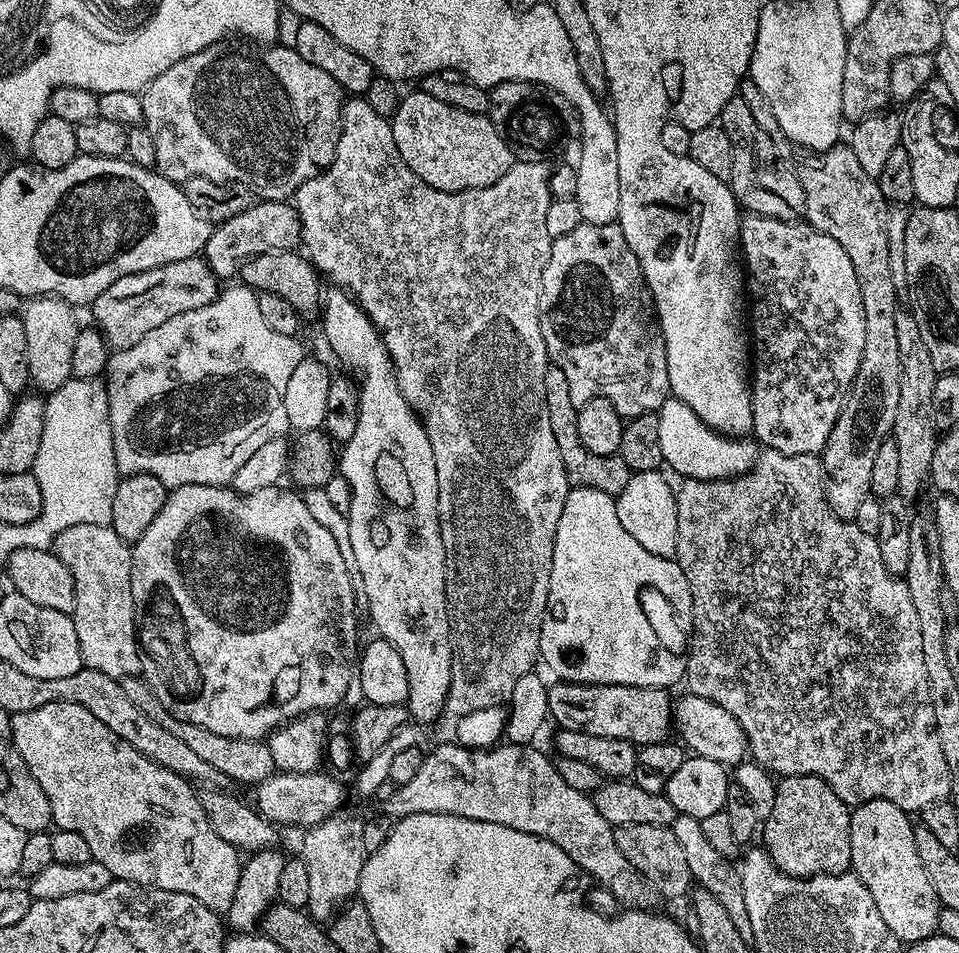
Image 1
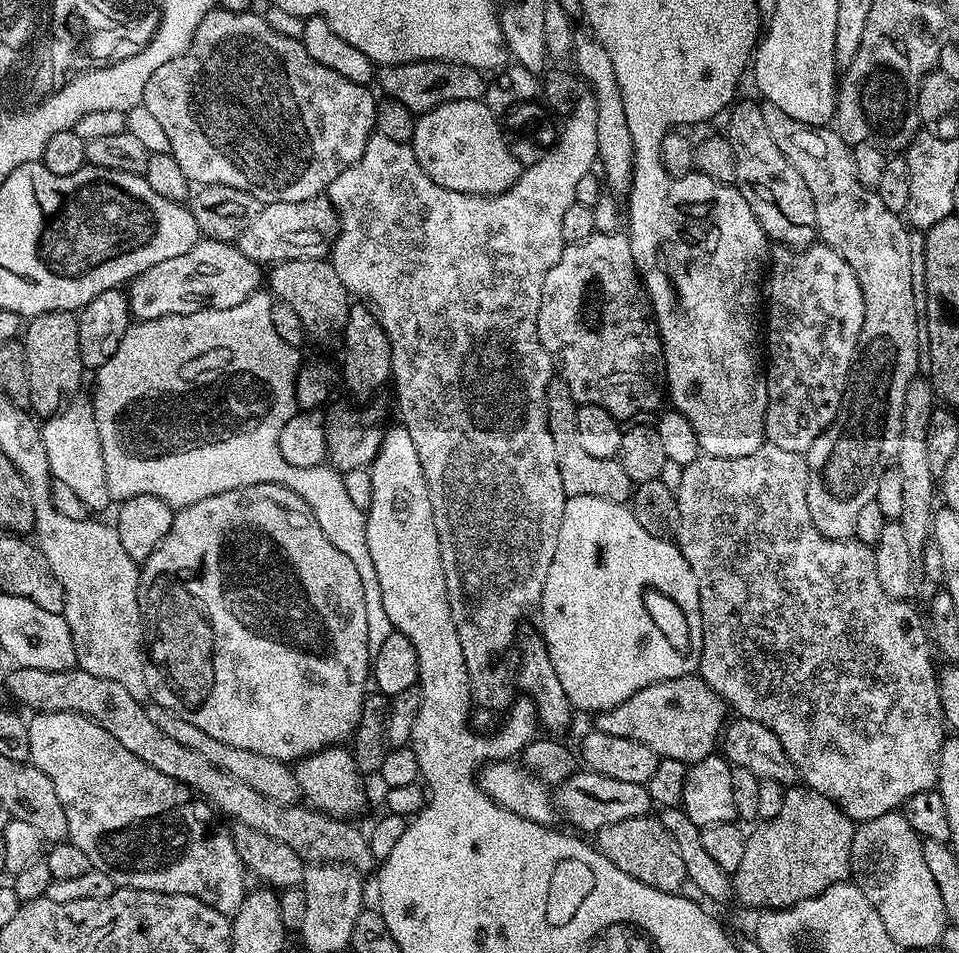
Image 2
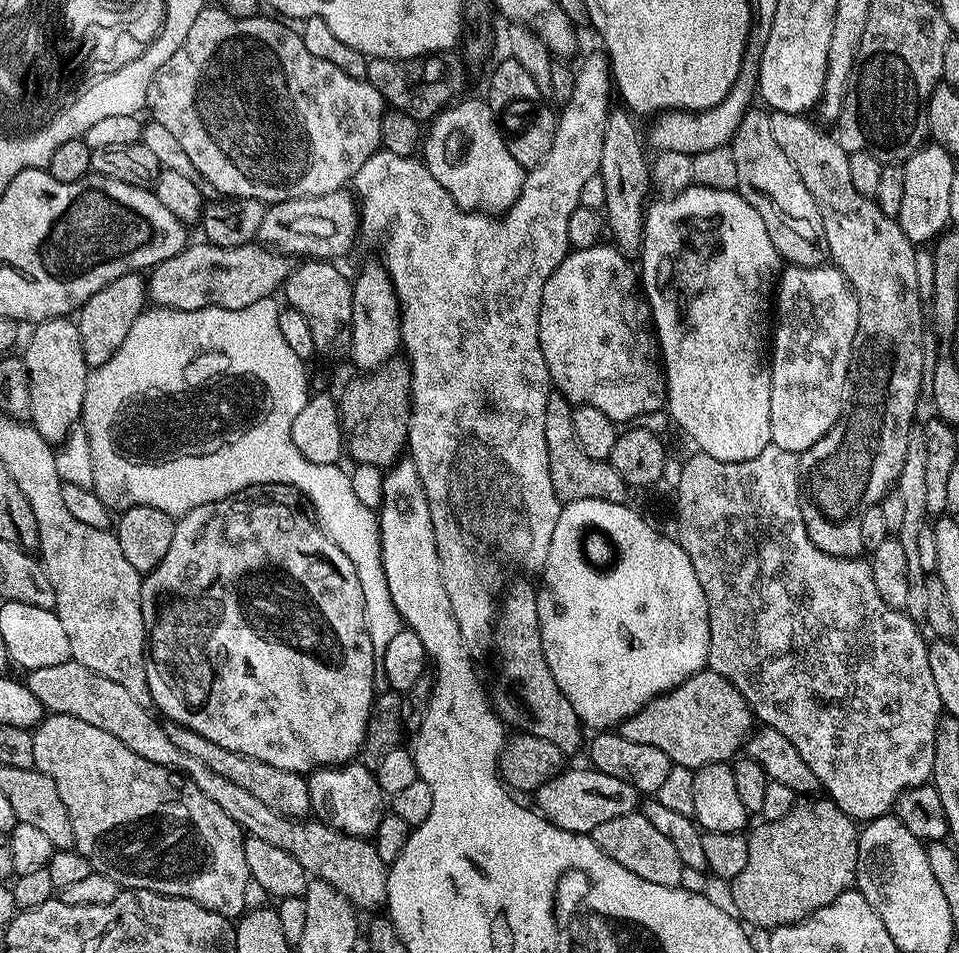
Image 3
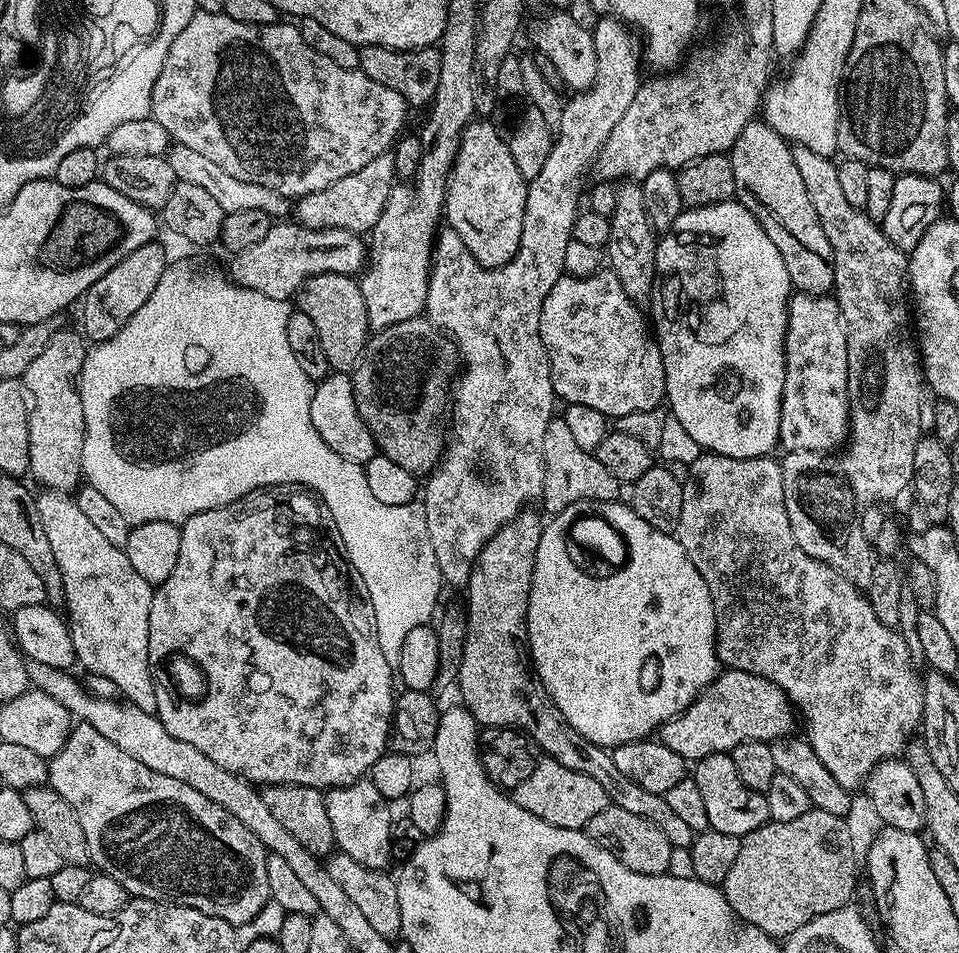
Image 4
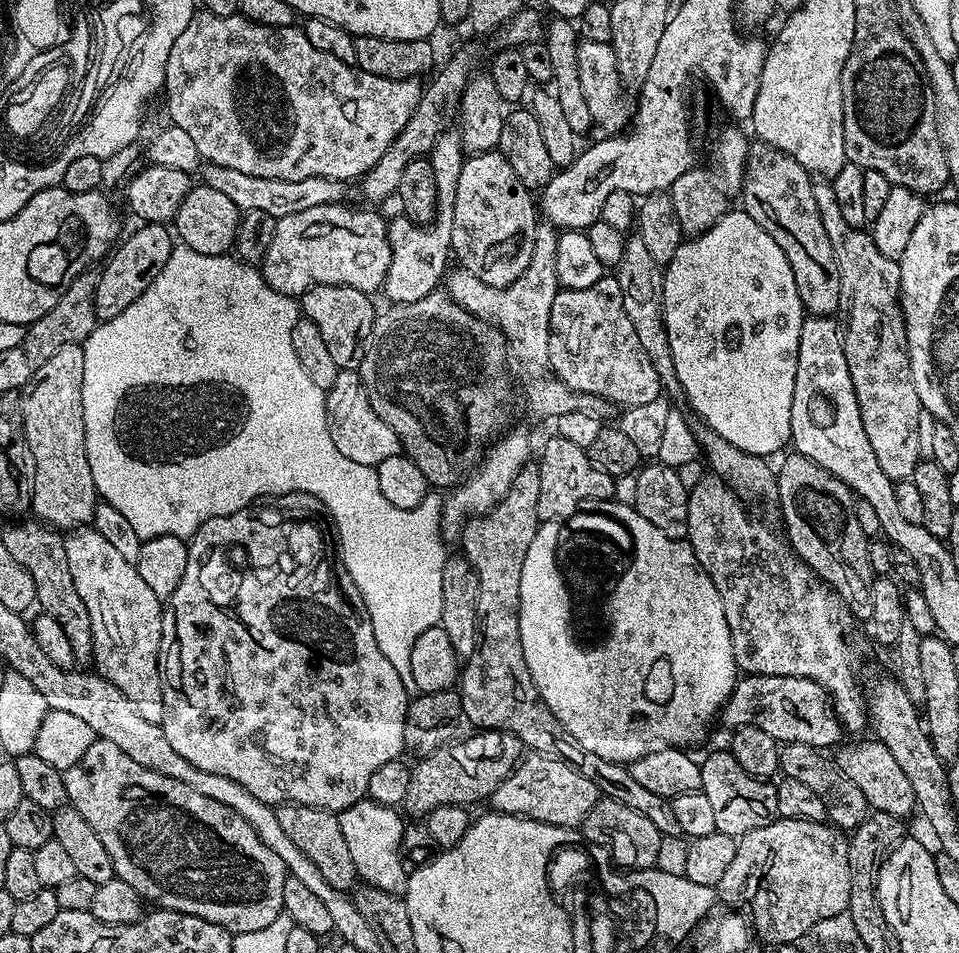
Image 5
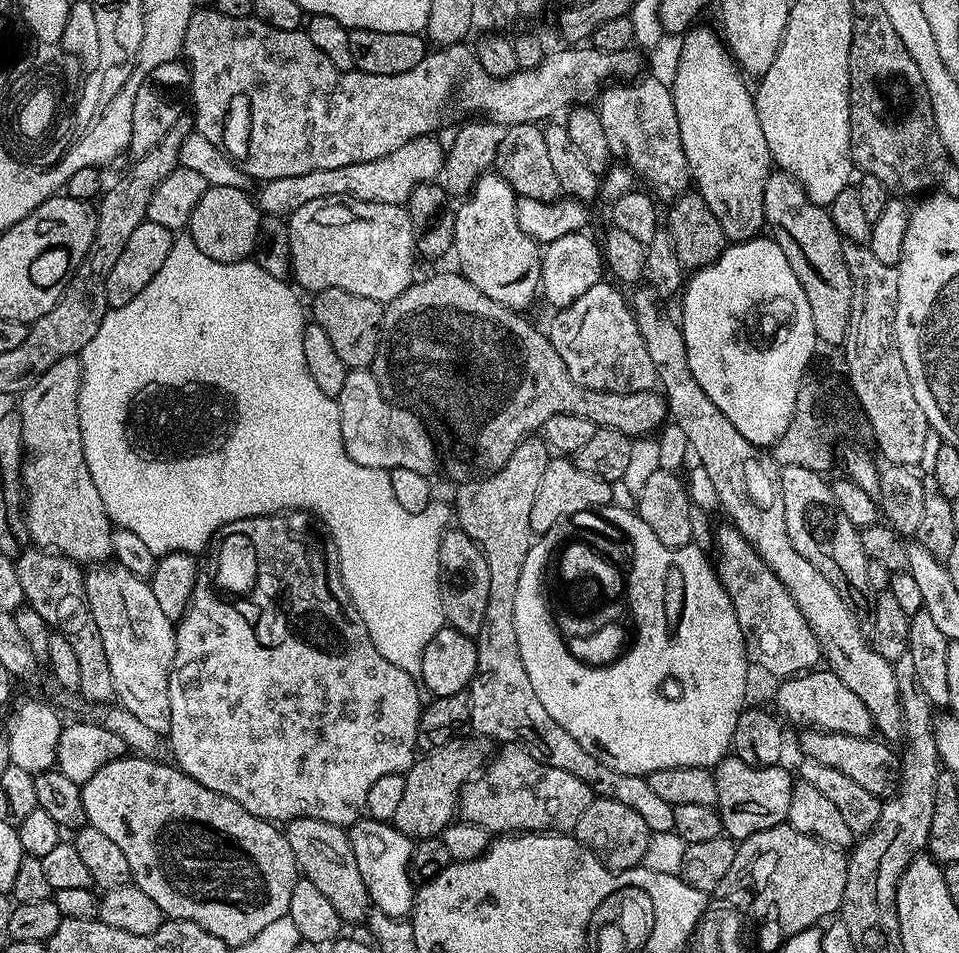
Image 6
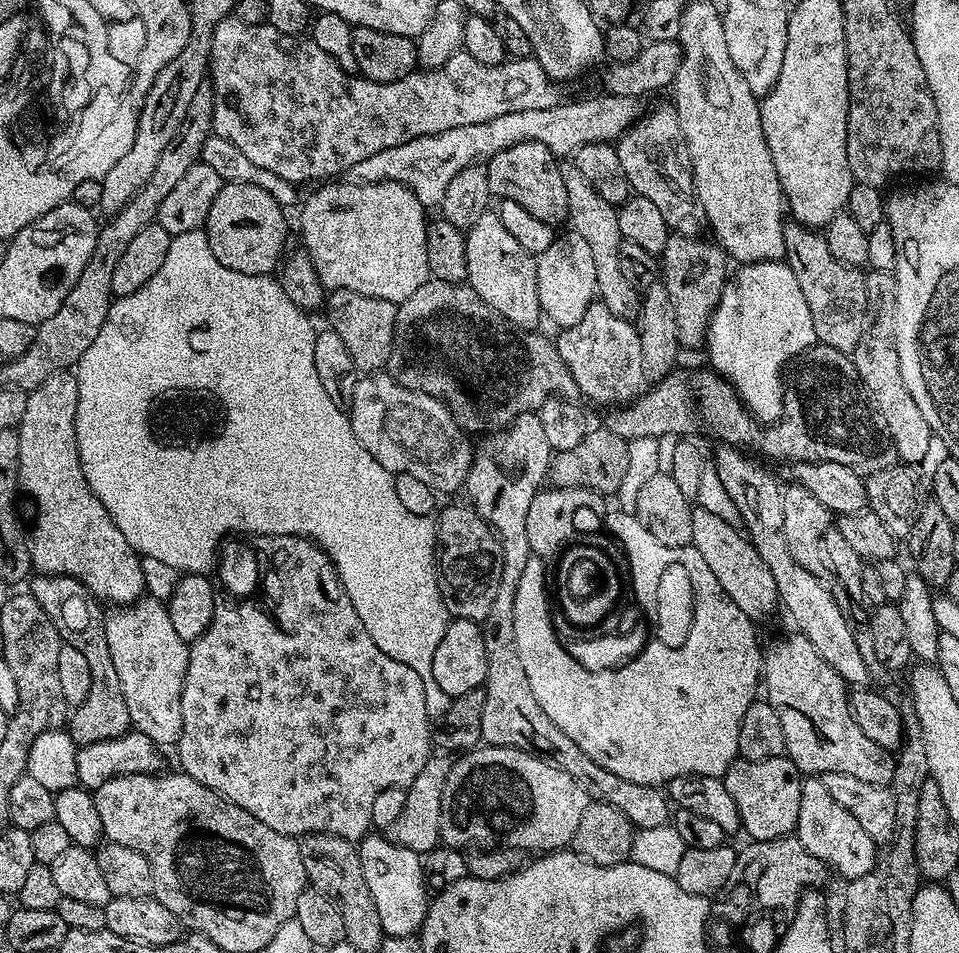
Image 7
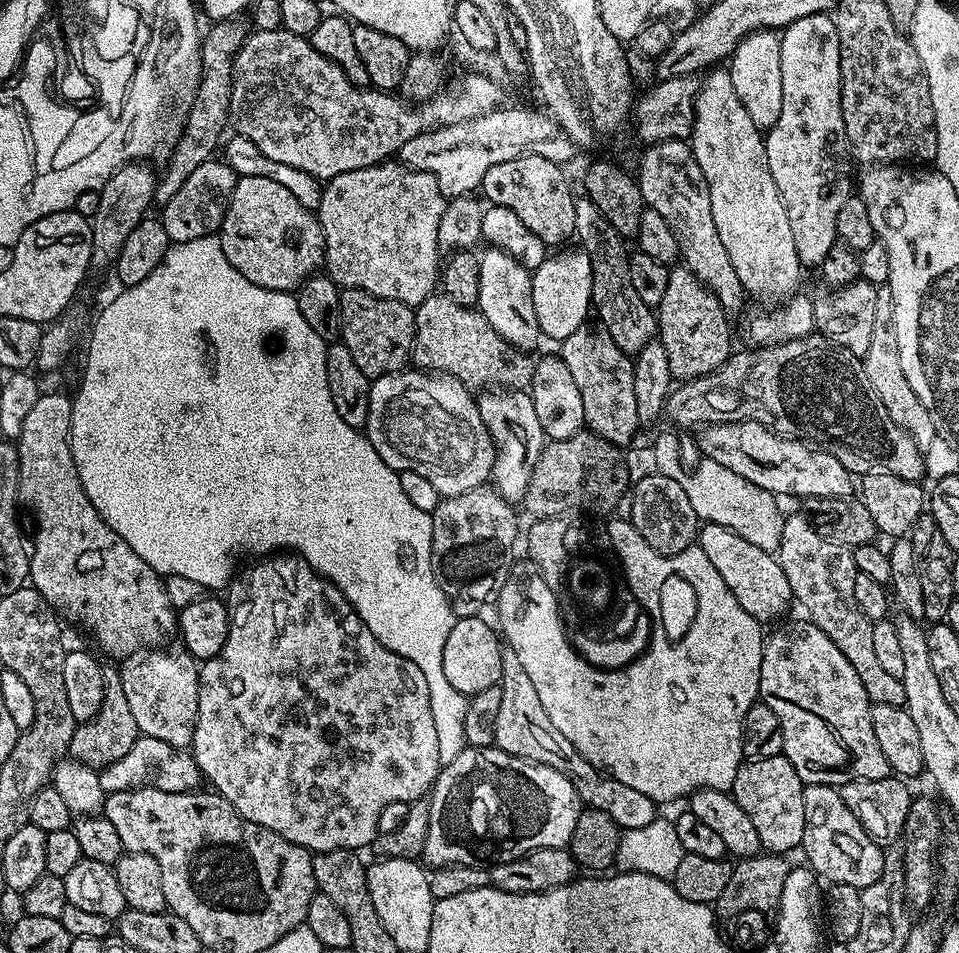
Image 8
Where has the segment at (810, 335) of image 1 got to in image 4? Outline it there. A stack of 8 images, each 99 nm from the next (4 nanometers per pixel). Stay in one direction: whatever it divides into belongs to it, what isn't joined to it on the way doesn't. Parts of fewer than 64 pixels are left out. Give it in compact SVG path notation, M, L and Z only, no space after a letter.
M797 291L788 301L788 329L784 335L784 385L779 447L784 452L810 450L828 454L839 449L847 438L848 359L846 358L846 330L840 307L835 295Z

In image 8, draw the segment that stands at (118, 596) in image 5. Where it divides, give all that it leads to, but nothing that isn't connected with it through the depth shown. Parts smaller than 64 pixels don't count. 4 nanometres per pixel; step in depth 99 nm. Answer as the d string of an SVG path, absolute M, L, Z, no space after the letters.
M141 650L129 656L119 665L122 694L126 694L126 702L138 722L141 734L150 738L158 738L161 742L170 742L170 746L187 749L194 738L194 726L198 718L198 686L200 685L200 669L198 662L190 653L183 650L177 652L160 652L164 650Z

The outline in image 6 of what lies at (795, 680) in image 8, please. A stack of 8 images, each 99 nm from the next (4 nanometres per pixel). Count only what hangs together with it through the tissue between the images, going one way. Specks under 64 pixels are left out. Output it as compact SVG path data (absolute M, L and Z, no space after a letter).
M804 730L799 734L800 748L807 759L822 762L822 766L834 766L834 770L842 770L846 778L854 778L858 786L870 790L870 794L875 796L887 798L896 791L896 783L900 781L900 761L897 753L888 749L891 747L887 743L876 738L857 738L819 730Z

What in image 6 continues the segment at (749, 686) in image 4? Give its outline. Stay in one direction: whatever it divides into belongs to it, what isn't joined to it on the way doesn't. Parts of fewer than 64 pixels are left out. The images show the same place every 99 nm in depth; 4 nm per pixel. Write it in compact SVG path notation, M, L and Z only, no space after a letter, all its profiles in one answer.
M809 670L803 674L793 675L779 681L776 688L776 708L785 721L801 724L804 730L816 729L822 732L837 732L843 736L868 738L873 735L874 725L870 718L870 710L866 710L866 702L849 690L846 682L838 678L830 670Z

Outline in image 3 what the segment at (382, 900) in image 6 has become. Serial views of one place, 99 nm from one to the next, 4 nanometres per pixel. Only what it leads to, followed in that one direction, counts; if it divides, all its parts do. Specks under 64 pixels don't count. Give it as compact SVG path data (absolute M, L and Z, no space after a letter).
M350 762L345 766L323 768L311 773L307 782L312 804L319 807L321 804L328 811L327 823L337 832L359 838L375 837L386 814L386 797L371 767L363 762Z

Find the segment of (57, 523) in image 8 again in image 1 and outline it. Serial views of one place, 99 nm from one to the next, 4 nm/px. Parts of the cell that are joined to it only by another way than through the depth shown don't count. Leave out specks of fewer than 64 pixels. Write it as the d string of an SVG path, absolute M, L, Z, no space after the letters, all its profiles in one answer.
M42 296L27 301L22 312L26 326L26 358L28 359L28 375L33 385L51 394L59 390L66 381L73 378L74 338L78 338L82 324L76 321L77 309L58 300L55 296Z

